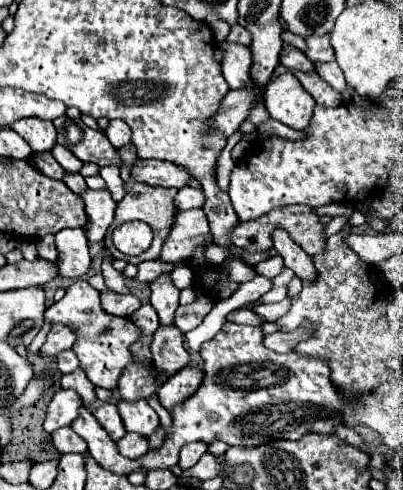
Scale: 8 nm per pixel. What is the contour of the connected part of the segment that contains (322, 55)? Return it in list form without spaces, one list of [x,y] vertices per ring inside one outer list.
[[[311,34],[305,38],[305,56],[311,62],[333,62],[333,46],[329,44],[329,34]]]

